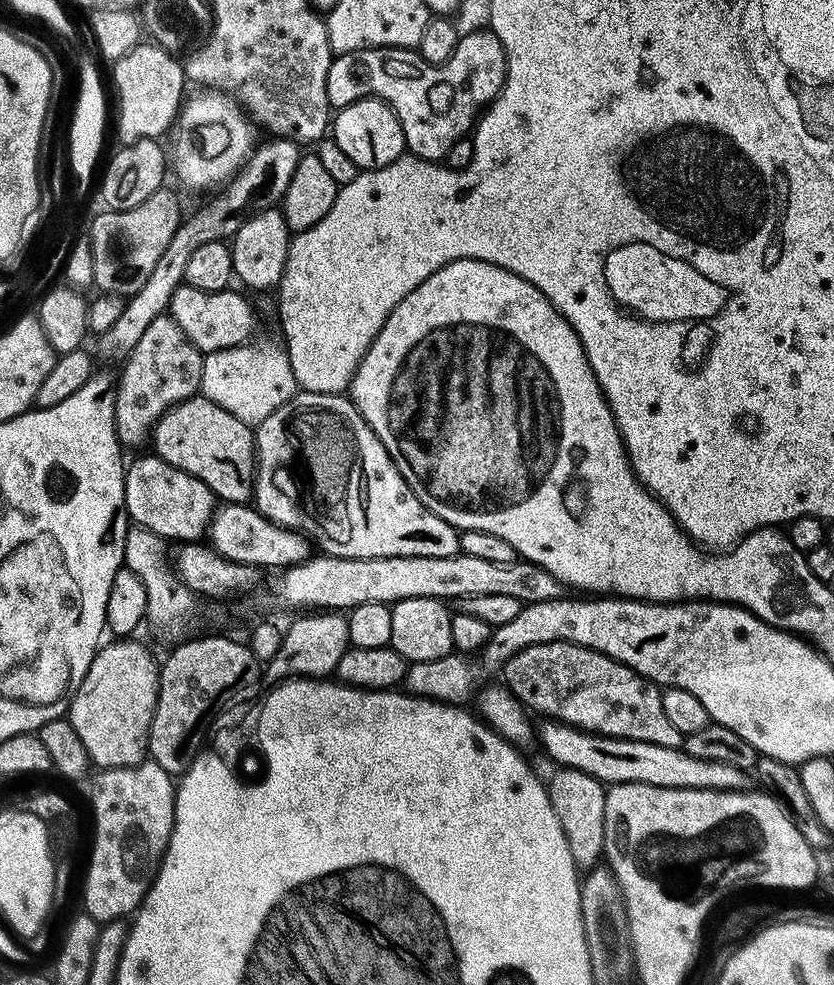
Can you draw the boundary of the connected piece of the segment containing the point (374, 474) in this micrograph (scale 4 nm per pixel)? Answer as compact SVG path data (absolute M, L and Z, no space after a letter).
M297 391L291 400L276 410L265 421L254 428L255 433L255 477L254 477L254 507L257 512L270 522L274 522L283 528L289 528L291 532L299 532L310 538L313 545L316 544L321 553L326 556L338 558L386 558L387 556L425 556L426 558L446 558L455 556L460 552L460 532L451 528L445 520L438 518L426 506L422 506L416 492L410 490L406 478L398 474L398 466L390 458L386 446L378 442L378 434L366 426L366 420L354 406L354 402L344 394L322 394L321 392Z

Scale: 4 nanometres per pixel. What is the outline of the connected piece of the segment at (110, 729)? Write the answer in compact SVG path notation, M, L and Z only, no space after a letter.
M116 638L97 651L66 713L97 769L125 768L145 759L148 731L160 689L160 664L136 638Z

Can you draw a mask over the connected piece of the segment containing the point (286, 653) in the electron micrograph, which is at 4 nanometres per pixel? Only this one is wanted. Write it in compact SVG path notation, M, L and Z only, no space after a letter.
M316 610L313 616L300 616L289 628L283 629L282 646L278 654L263 665L262 680L268 686L282 684L293 678L328 678L335 673L348 643L348 617L336 610Z

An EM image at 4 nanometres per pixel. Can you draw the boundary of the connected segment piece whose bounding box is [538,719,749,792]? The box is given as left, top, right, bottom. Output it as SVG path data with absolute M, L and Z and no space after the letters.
M545 719L544 725L538 728L538 744L544 747L544 752L553 760L553 765L562 768L573 768L590 774L605 786L614 784L645 784L658 786L670 790L715 790L717 792L731 792L744 790L749 787L748 775L745 769L730 766L724 762L710 762L706 758L694 758L680 748L670 746L654 746L654 742L634 742L633 740L615 740L609 736L597 736L595 732L583 732L581 728L571 728L560 720Z

